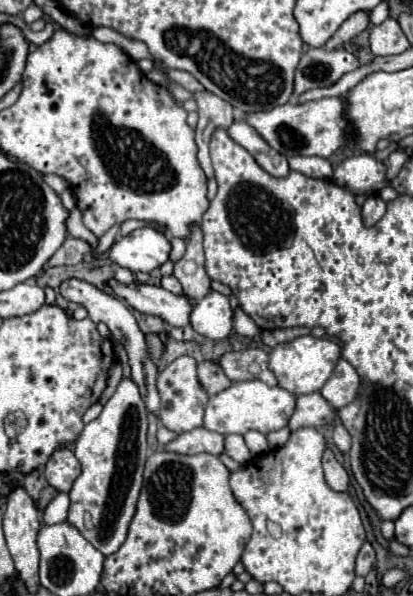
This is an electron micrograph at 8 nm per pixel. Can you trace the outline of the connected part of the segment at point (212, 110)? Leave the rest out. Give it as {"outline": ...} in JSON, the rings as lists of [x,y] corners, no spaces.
{"outline":[[[195,92],[195,102],[199,106],[199,122],[195,128],[197,160],[207,178],[213,178],[211,158],[209,158],[209,140],[217,128],[227,128],[235,120],[235,110],[223,98],[207,92]]]}

